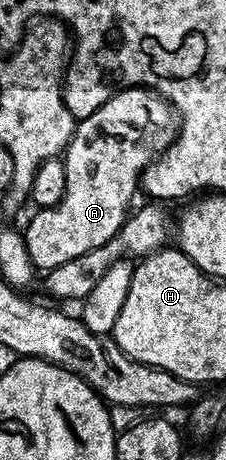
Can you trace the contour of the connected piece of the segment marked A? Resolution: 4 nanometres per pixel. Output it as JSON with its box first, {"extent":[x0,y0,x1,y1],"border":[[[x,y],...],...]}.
{"extent":[24,86,178,272],"border":[[[131,86],[111,93],[110,98],[99,110],[91,110],[86,118],[77,123],[74,135],[64,151],[66,163],[66,191],[56,205],[47,206],[37,211],[38,215],[24,227],[28,256],[35,271],[45,272],[60,264],[68,264],[75,256],[100,248],[116,236],[118,229],[124,225],[131,209],[130,201],[140,190],[143,170],[165,154],[167,148],[178,137],[178,119],[173,106],[154,91],[141,86]]]}

